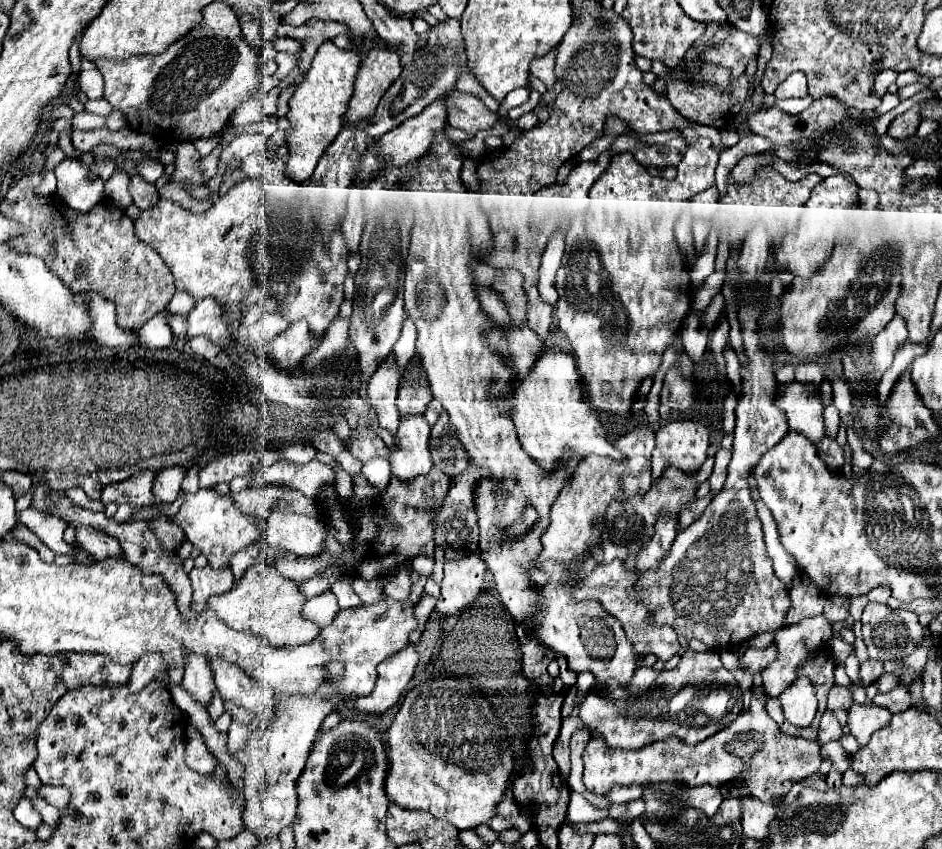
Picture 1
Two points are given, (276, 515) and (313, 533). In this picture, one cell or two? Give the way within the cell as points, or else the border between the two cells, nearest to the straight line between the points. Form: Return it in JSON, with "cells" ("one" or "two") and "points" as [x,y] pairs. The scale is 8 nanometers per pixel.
{"cells":"one","points":[[291,526]]}

